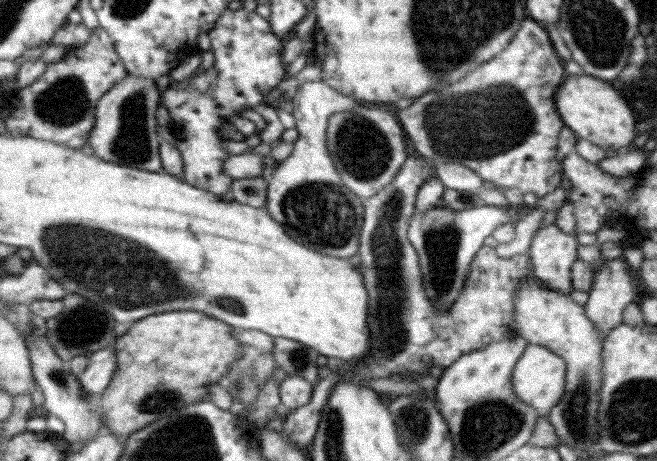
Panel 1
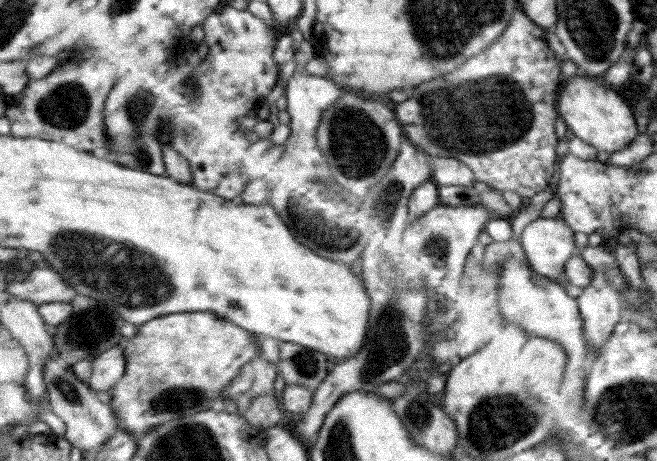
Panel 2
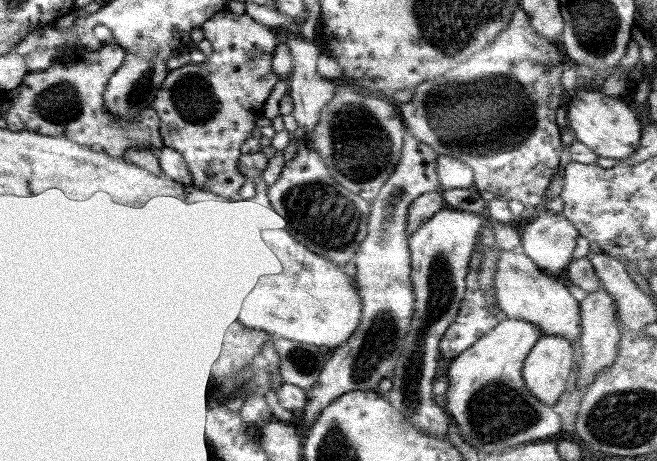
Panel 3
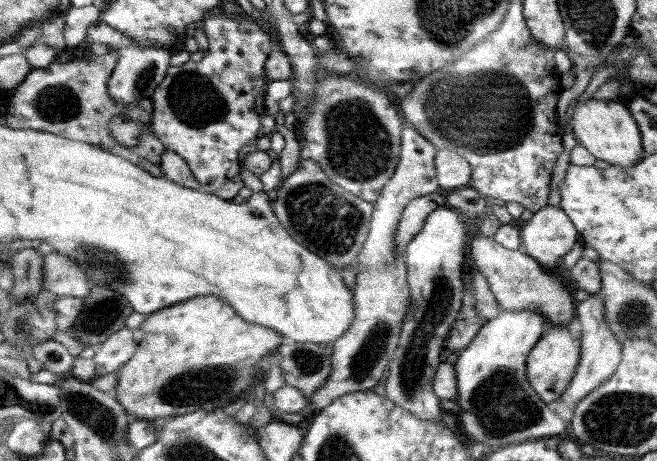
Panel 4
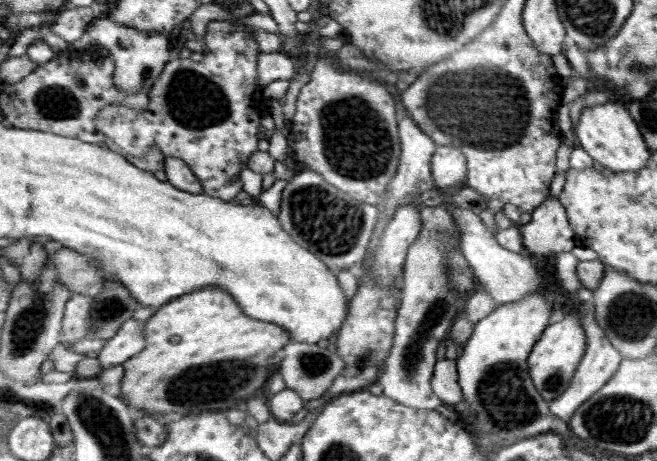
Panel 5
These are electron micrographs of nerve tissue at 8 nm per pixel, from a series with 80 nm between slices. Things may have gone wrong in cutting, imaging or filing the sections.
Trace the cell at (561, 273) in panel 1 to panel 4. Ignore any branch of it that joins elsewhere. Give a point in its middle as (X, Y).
(549, 237)

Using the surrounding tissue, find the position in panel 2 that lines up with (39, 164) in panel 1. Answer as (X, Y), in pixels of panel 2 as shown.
(43, 168)

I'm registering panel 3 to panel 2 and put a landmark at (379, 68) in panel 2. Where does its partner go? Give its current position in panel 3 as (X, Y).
(383, 72)

